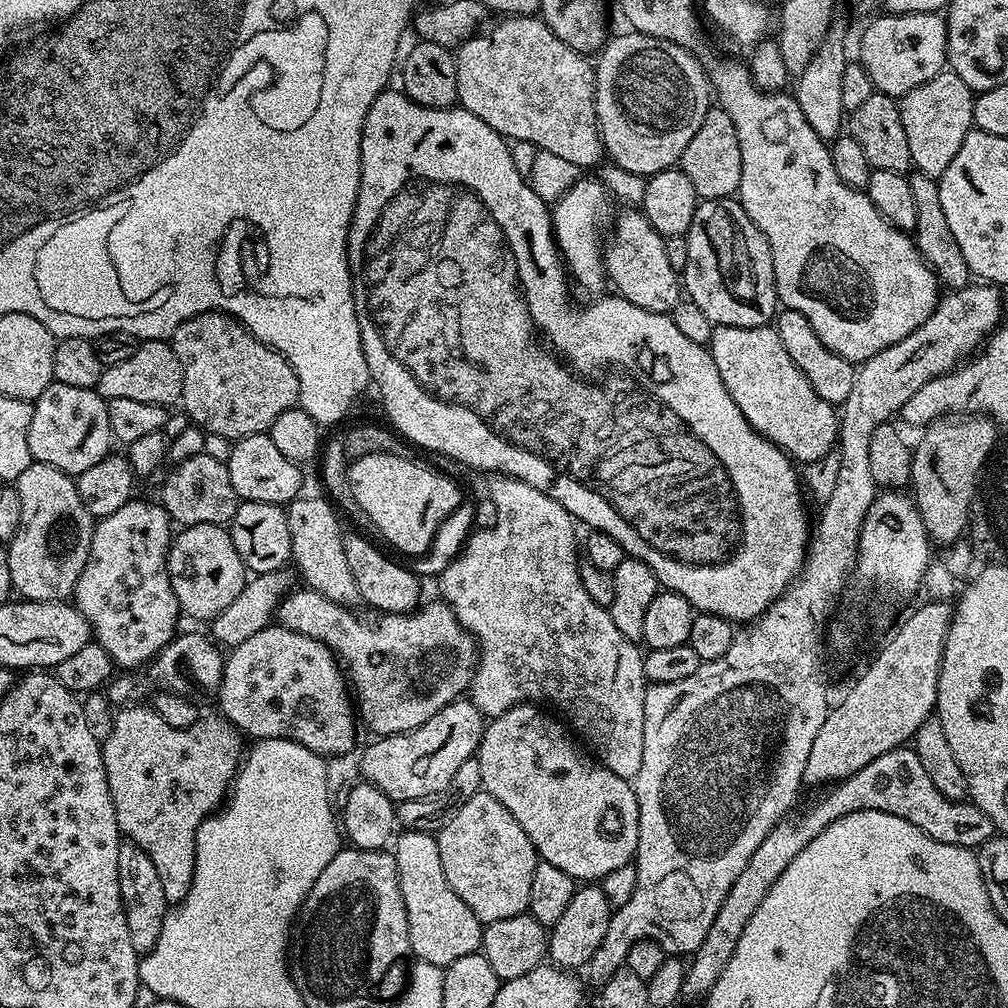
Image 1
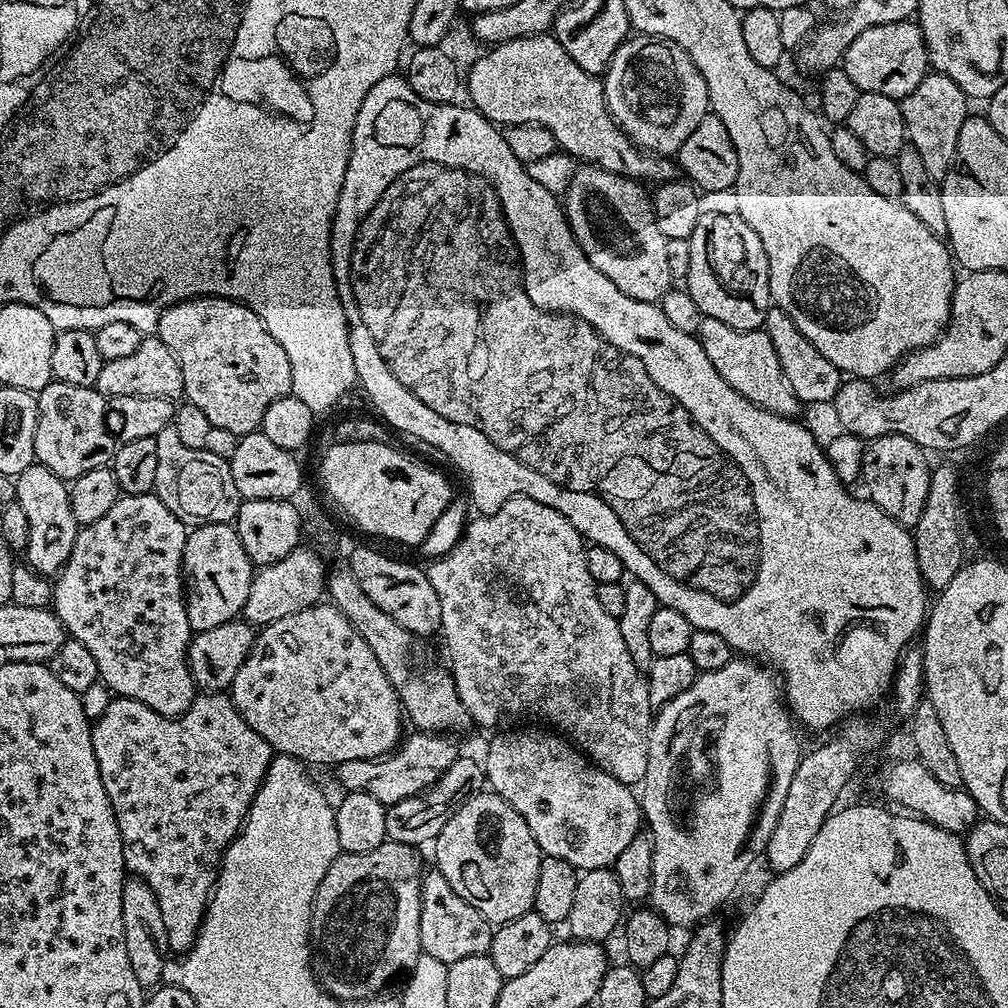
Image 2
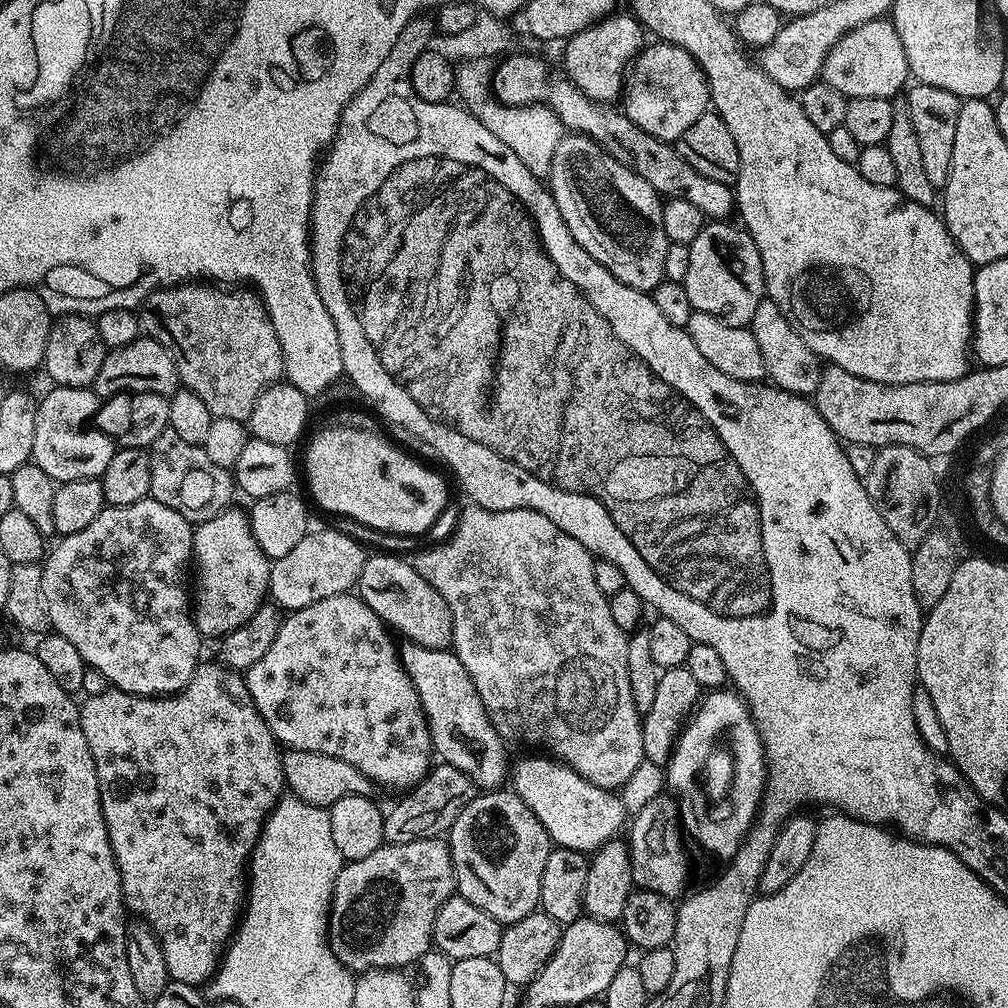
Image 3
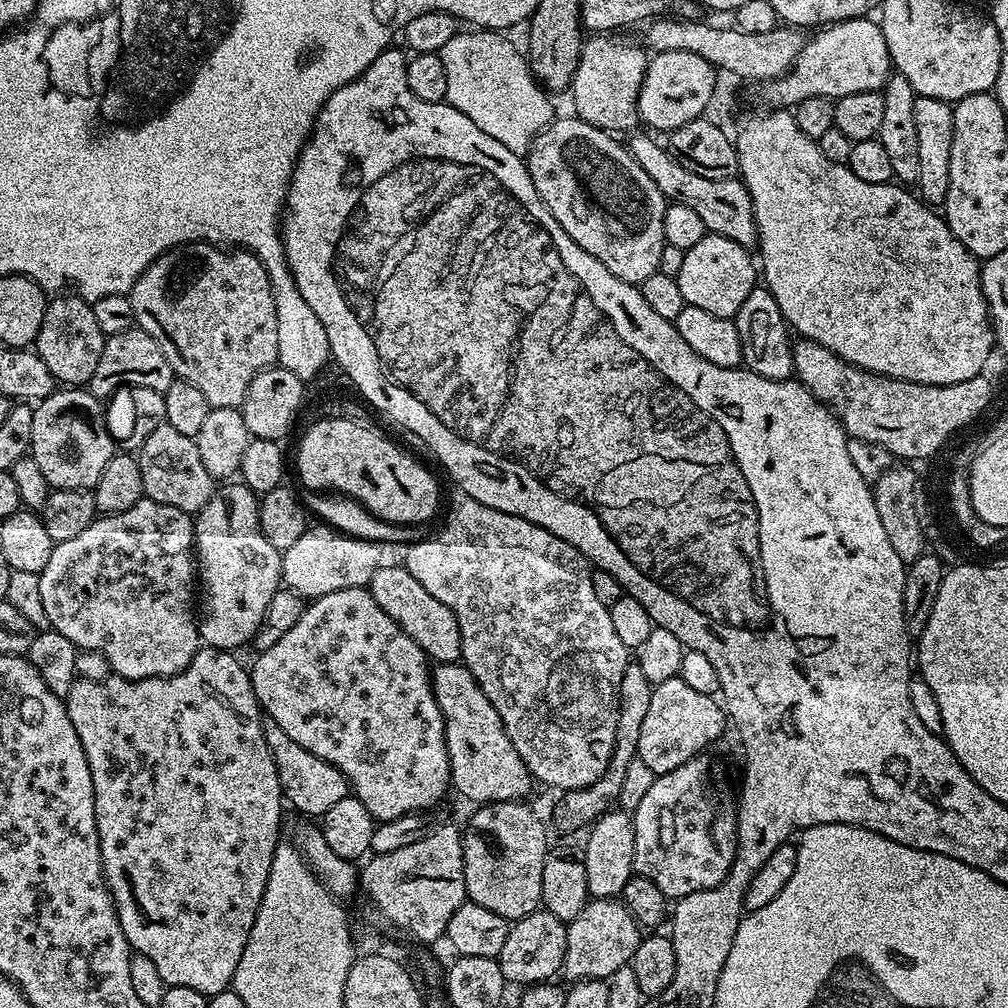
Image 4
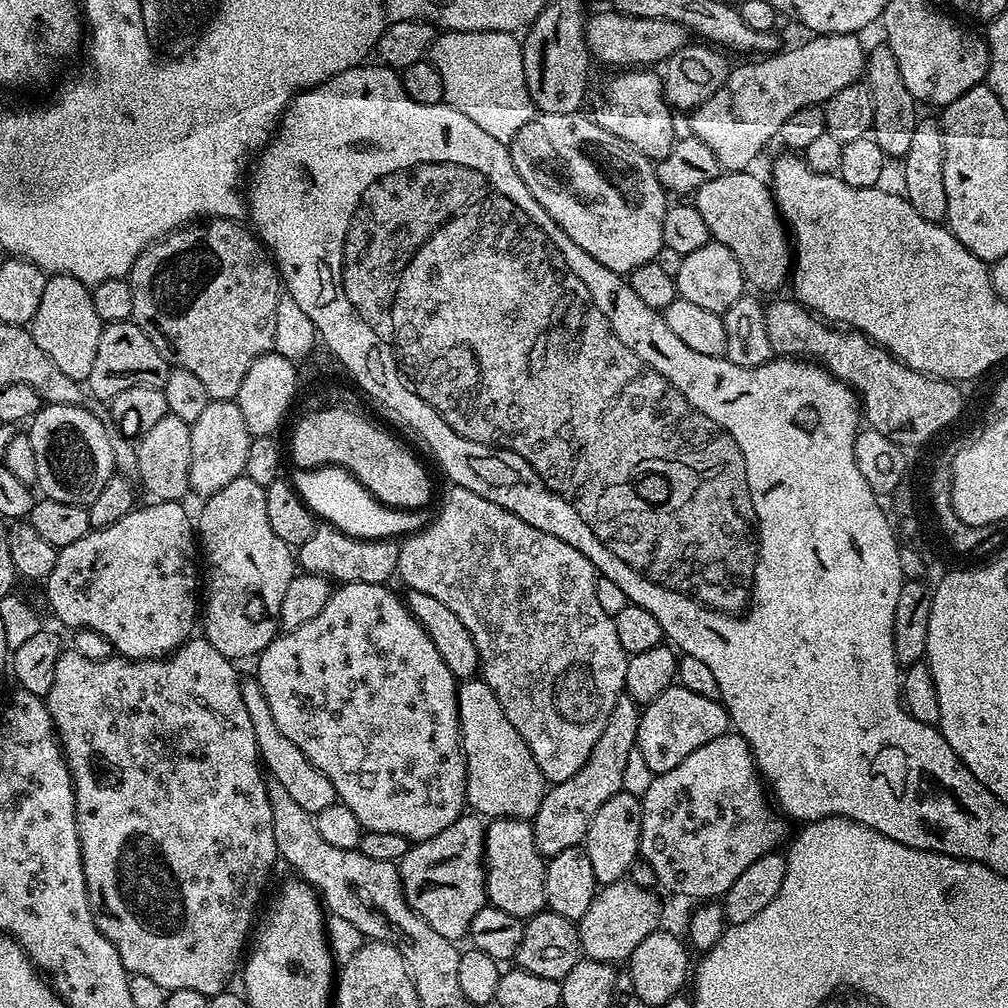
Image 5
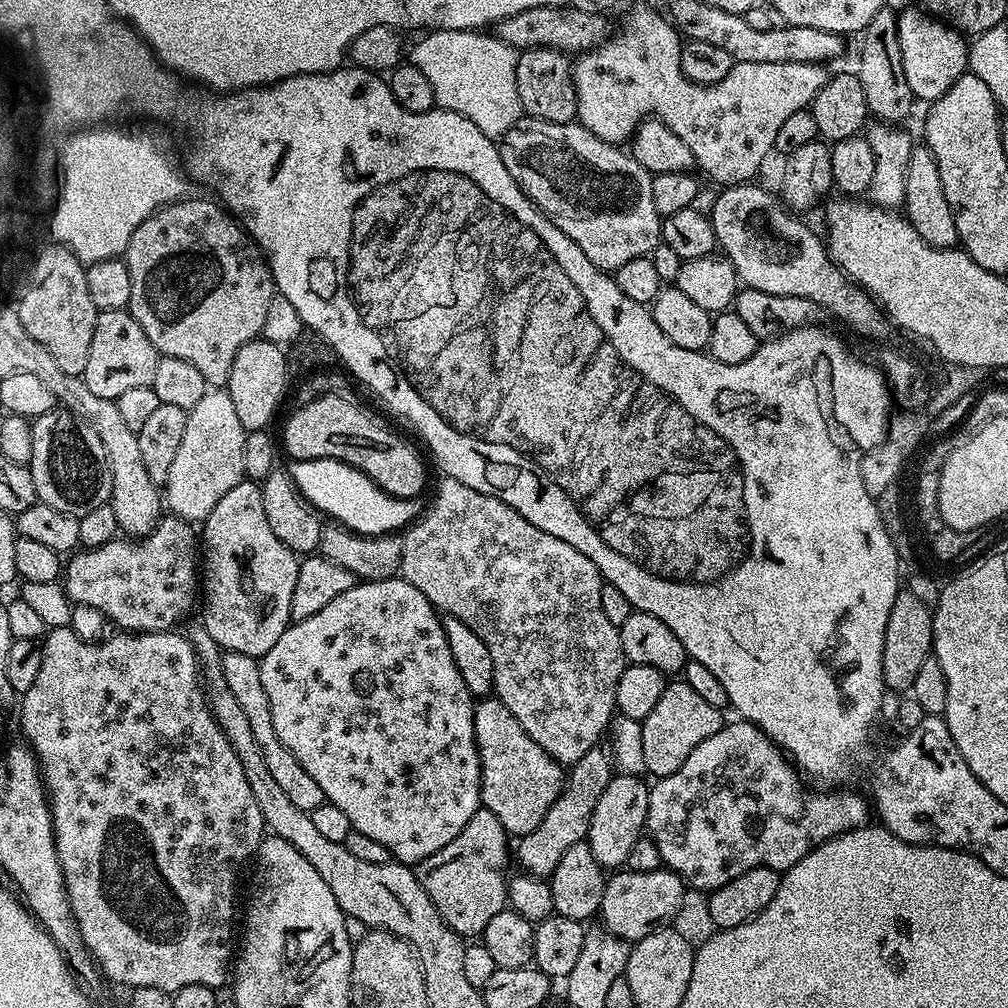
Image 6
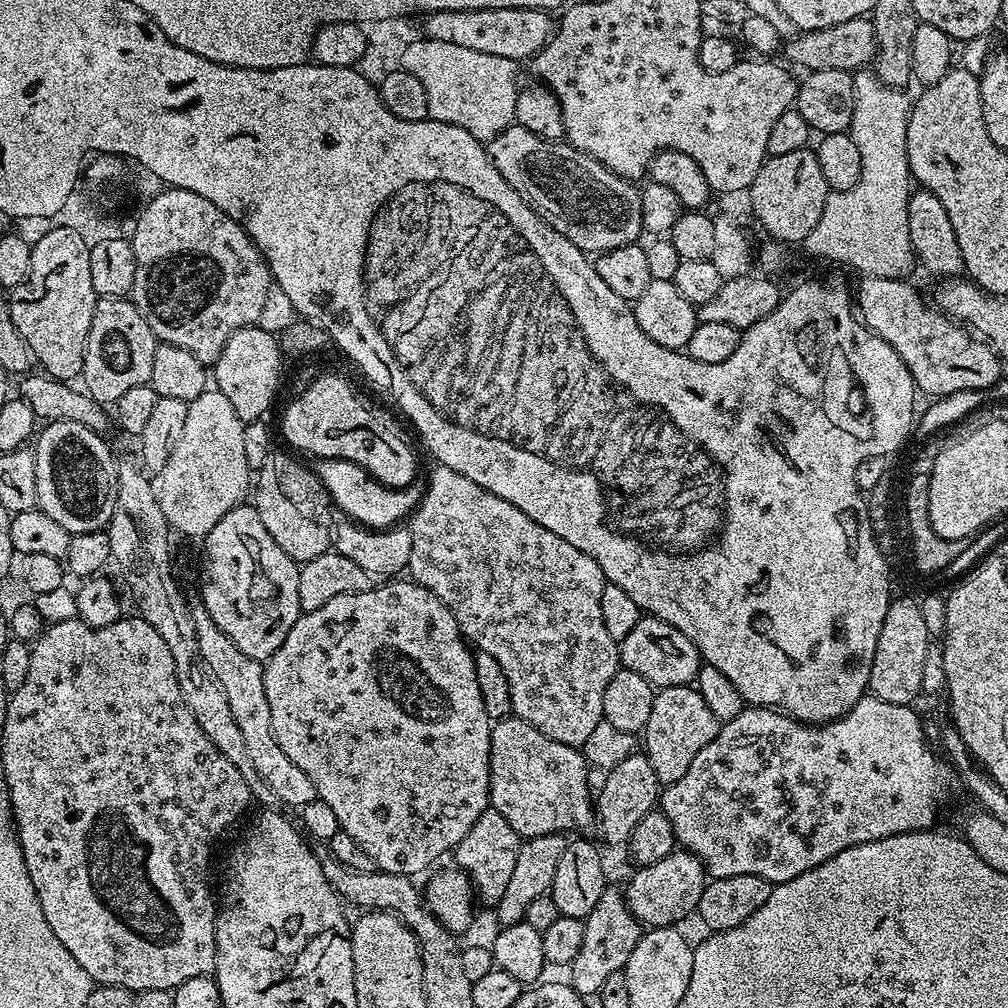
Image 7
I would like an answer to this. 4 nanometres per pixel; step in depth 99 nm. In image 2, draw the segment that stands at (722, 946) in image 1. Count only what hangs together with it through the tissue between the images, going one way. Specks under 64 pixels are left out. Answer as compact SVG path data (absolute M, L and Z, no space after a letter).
M915 758L890 761L880 772L880 792L889 800L889 805L897 804L892 806L947 832L967 834L982 816L970 793L963 787L942 786L942 782L938 782L938 778L934 778L934 774L930 774L930 770L926 770L926 766Z

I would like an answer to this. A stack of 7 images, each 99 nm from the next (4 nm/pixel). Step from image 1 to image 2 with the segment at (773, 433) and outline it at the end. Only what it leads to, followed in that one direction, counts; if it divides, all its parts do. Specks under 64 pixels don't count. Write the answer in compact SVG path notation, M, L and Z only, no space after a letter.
M704 317L698 333L702 350L706 350L706 358L726 378L742 398L754 402L756 407L765 408L779 416L799 417L802 405L799 398L790 390L790 382L786 382L786 374L782 374L782 366L778 363L778 353L770 338L762 330L743 332L726 326L726 322L718 322L718 318Z

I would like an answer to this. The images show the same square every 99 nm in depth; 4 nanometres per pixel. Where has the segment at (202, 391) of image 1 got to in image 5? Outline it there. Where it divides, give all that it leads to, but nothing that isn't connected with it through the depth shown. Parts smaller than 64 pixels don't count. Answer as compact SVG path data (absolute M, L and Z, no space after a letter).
M215 218L186 224L148 245L130 273L134 294L132 320L156 348L164 348L164 359L169 365L190 370L201 380L209 401L235 400L246 370L259 356L273 351L276 343L276 311L282 299L282 281L271 255L245 228L236 220Z

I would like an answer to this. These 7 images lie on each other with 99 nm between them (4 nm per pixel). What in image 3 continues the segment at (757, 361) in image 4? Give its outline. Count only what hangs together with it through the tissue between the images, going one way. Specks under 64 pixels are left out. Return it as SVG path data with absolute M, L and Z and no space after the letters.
M765 298L754 310L754 318L750 325L754 338L758 342L758 350L762 352L762 362L766 362L767 379L775 387L784 392L793 392L795 396L811 397L818 390L822 361L819 356L802 342L798 330L790 326L786 314L772 300Z

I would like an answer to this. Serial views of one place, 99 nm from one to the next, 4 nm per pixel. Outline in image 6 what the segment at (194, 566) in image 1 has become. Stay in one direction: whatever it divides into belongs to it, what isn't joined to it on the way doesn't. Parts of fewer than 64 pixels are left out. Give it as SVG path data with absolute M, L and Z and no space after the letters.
M245 478L202 522L202 548L208 551L208 569L202 572L202 623L224 652L264 656L293 623L290 594L300 560L270 530L268 517L261 485Z

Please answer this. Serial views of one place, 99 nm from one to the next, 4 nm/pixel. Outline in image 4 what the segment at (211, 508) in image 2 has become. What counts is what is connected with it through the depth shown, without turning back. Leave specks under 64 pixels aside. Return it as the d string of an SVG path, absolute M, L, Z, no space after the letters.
M167 422L160 424L152 431L150 438L146 438L146 442L140 445L138 459L142 470L144 495L147 499L166 506L174 506L189 514L199 512L202 506L206 506L206 502L210 502L214 491L214 477L210 474L210 470L206 470L206 466L202 466L202 454L198 454L198 446L193 437L178 434L178 430L174 430L174 426L170 426Z

